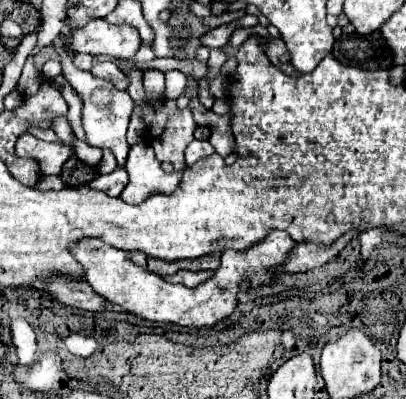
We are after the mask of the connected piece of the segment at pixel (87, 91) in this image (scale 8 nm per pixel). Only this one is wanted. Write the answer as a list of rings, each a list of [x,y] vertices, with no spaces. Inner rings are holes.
[[[62,53],[62,69],[64,69],[64,77],[68,79],[68,83],[76,89],[76,93],[82,97],[84,109],[82,109],[82,125],[86,129],[86,139],[92,147],[106,147],[114,153],[118,167],[124,167],[126,163],[126,155],[130,151],[130,145],[126,143],[126,129],[128,129],[128,121],[132,115],[132,99],[126,91],[118,91],[112,81],[106,79],[96,79],[92,73],[88,71],[80,71],[74,67],[72,57]]]

